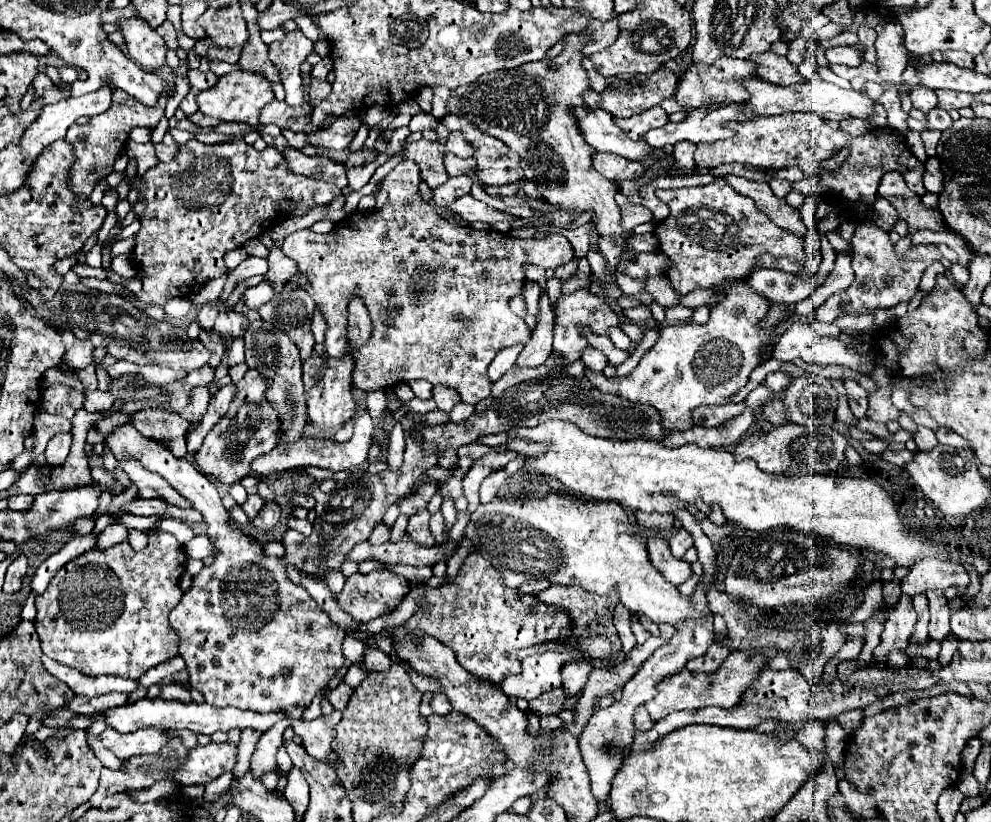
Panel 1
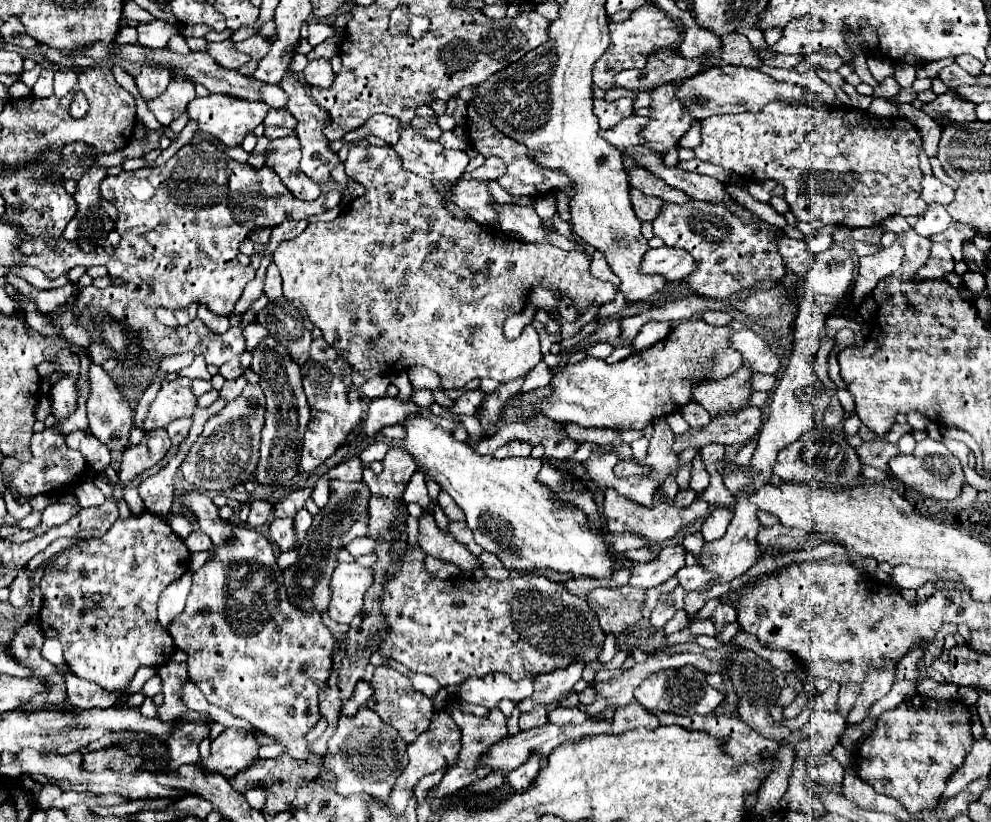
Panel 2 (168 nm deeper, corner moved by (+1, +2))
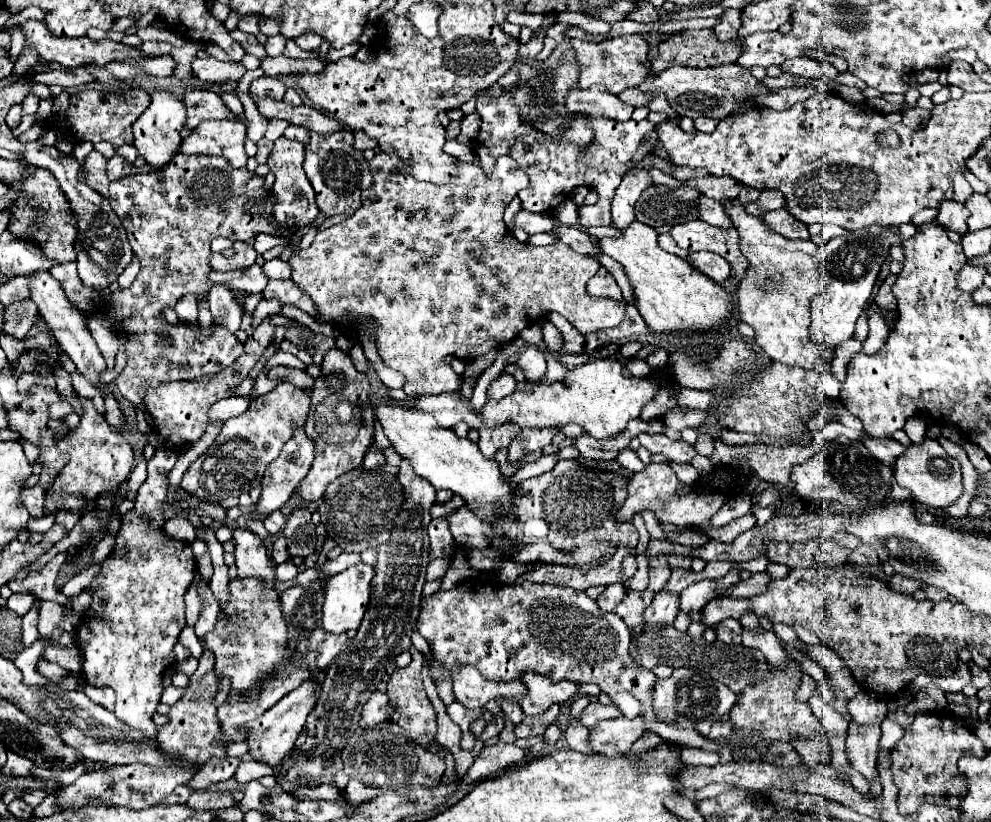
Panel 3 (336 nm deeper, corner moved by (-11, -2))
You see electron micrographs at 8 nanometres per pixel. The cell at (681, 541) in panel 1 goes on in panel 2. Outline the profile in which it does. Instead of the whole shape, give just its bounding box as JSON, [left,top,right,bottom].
[630,546,684,588]

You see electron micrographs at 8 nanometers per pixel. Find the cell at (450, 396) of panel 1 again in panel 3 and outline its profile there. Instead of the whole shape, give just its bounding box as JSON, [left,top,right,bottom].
[488,374,516,400]

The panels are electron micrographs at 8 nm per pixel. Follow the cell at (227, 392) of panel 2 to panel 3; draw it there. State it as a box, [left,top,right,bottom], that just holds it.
[248,372,276,400]

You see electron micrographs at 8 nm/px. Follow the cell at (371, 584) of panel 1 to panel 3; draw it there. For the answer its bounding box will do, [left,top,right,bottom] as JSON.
[322,564,374,634]

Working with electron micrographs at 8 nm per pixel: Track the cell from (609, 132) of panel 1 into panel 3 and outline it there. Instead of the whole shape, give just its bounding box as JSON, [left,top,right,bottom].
[720,198,840,398]

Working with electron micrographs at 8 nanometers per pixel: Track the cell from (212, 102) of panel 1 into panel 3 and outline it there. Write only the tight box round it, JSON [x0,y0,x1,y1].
[182,116,246,168]

